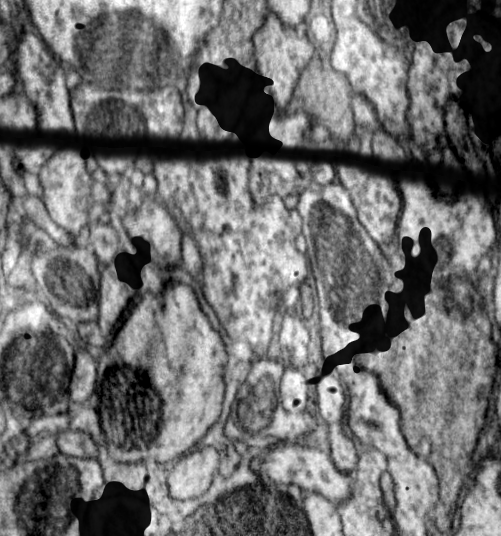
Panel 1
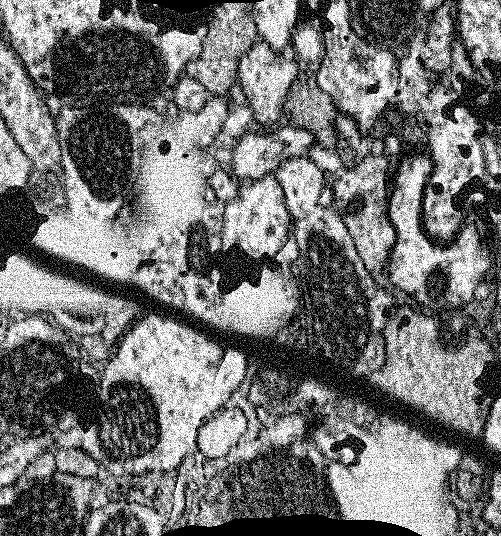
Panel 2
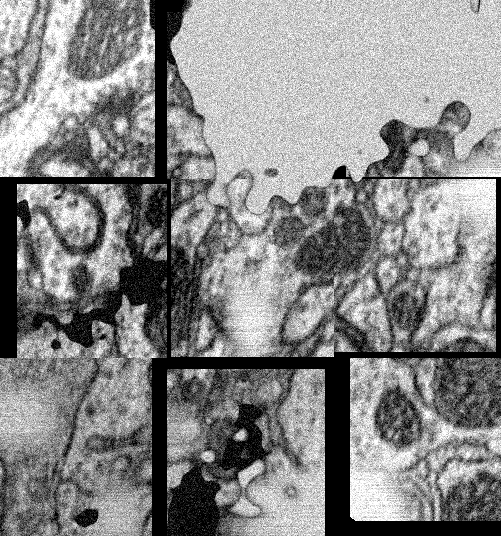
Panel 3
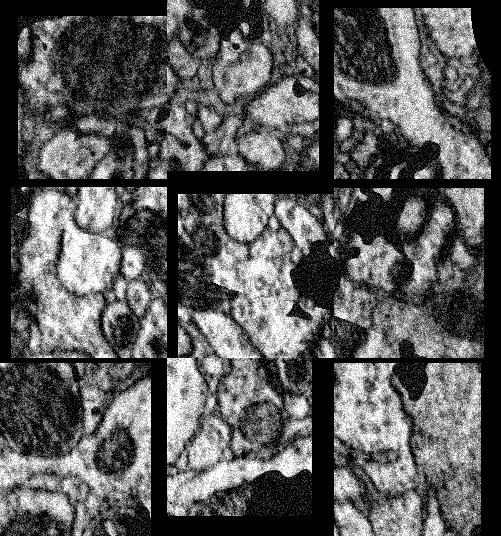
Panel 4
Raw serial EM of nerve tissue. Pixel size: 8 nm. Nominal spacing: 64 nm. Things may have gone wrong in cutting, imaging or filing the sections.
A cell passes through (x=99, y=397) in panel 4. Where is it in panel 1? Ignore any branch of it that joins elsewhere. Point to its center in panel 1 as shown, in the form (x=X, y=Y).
(x=83, y=380)

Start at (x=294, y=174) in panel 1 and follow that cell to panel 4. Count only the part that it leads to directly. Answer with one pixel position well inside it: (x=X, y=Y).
(x=251, y=203)

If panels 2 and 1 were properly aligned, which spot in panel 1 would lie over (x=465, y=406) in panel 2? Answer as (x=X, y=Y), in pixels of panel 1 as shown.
(x=471, y=379)

